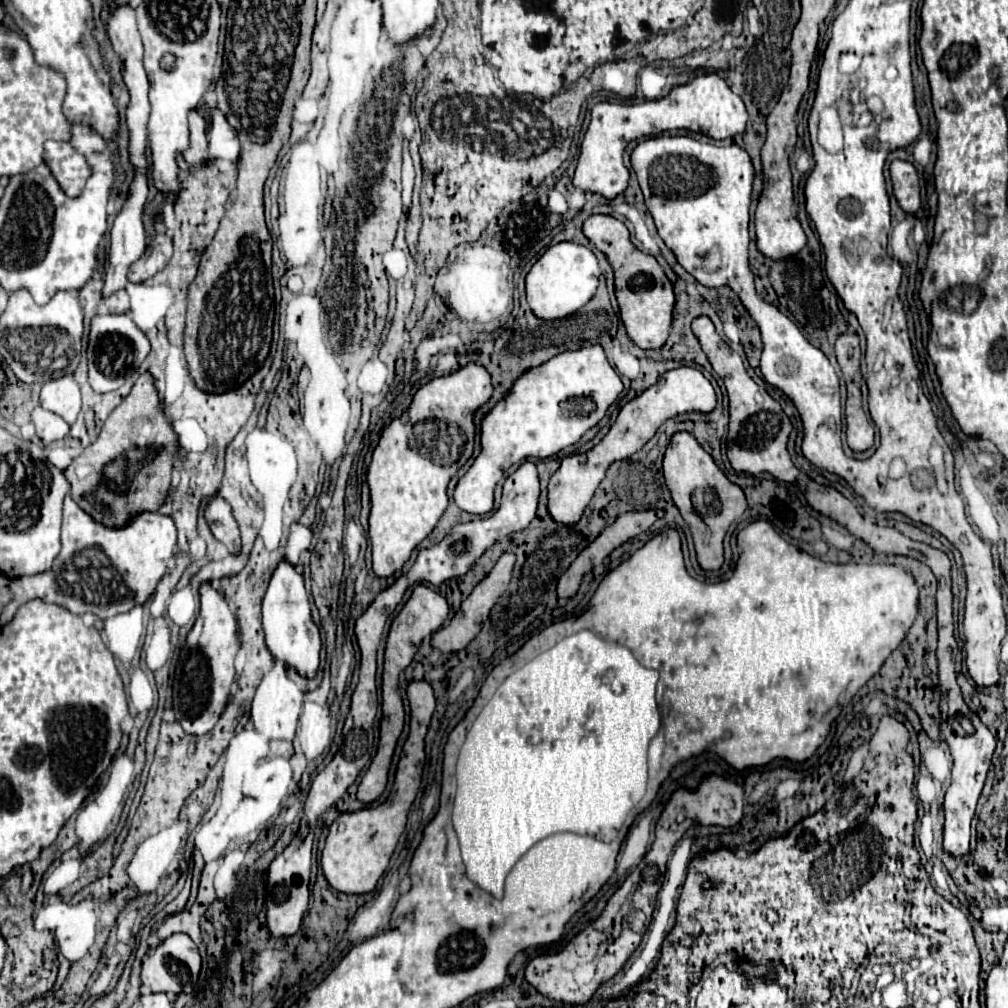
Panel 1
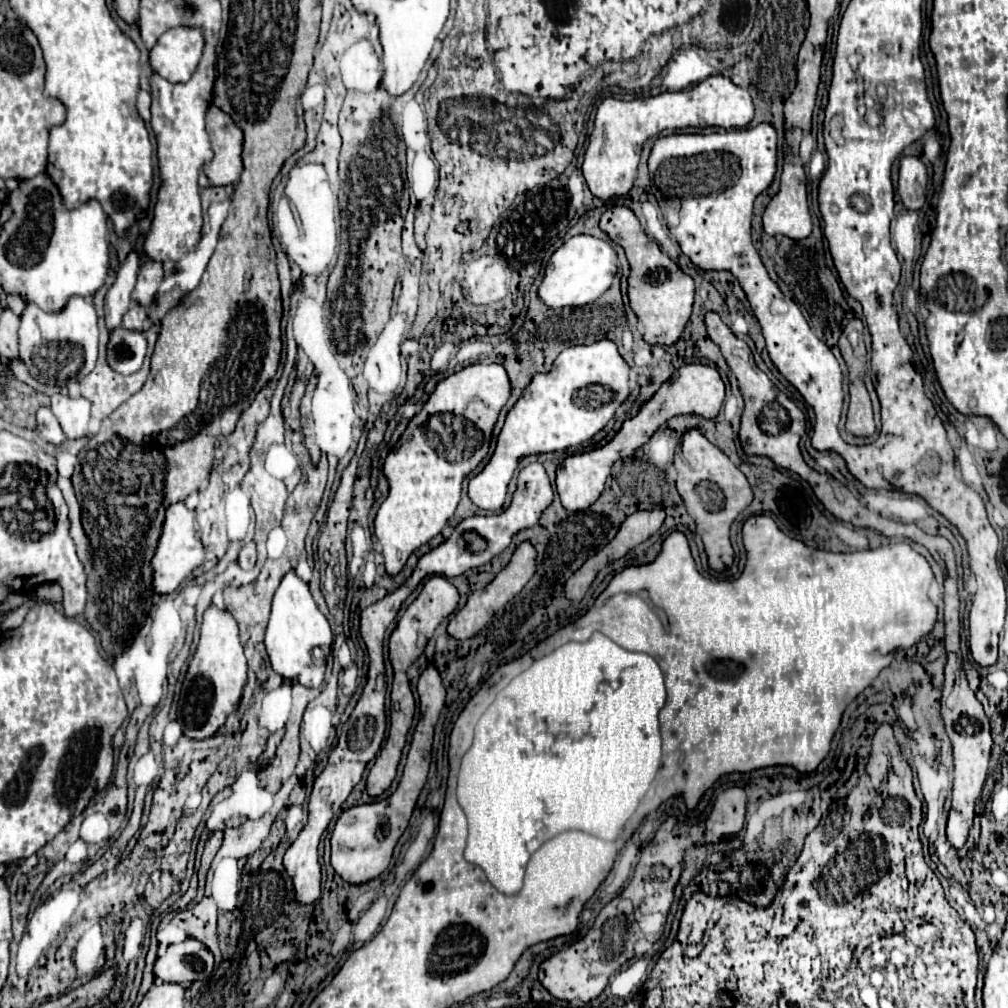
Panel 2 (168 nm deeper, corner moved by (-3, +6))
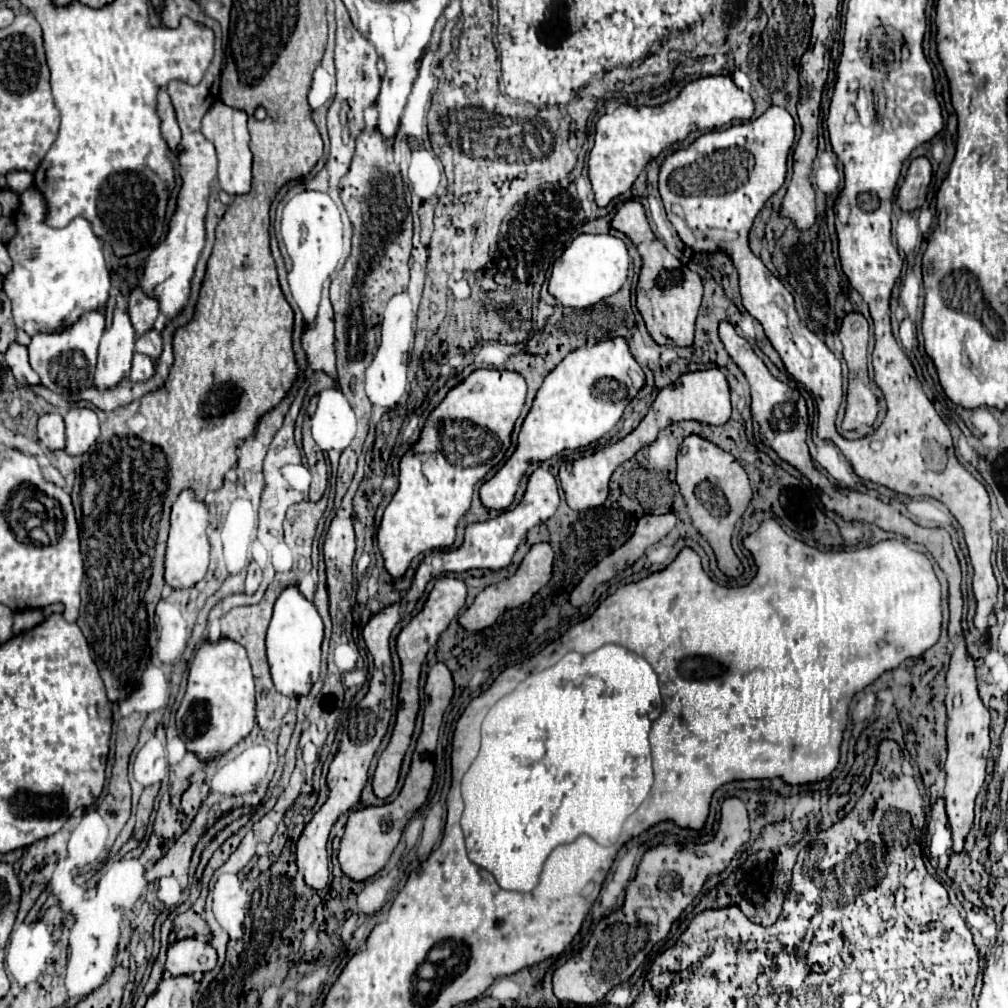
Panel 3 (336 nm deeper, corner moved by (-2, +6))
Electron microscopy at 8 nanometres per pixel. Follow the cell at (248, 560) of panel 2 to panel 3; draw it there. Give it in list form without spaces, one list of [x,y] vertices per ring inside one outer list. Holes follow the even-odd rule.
[[[252,561],[248,567],[248,577],[246,577],[246,595],[254,595],[260,587],[260,581],[262,581],[262,569],[258,567],[256,561]]]

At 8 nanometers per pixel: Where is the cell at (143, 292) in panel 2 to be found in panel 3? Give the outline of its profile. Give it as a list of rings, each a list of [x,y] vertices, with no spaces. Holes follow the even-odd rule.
[[[136,287],[128,297],[128,315],[132,321],[132,327],[136,331],[136,337],[148,333],[148,329],[154,329],[156,317],[158,317],[158,303],[156,299],[142,293],[140,287]]]

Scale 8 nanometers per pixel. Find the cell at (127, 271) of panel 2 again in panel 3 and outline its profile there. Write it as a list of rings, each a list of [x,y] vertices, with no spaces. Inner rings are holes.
[[[116,309],[112,327],[106,329],[100,341],[98,365],[94,373],[96,389],[100,391],[116,389],[116,385],[120,385],[130,375],[134,341],[136,341],[136,335],[134,335],[128,313]]]

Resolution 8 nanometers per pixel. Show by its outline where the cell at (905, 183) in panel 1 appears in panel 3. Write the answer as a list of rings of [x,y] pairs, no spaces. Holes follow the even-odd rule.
[[[918,157],[910,163],[908,171],[906,171],[906,179],[898,189],[898,197],[896,203],[900,205],[902,211],[914,211],[918,209],[922,191],[928,187],[932,179],[932,165],[926,157]]]

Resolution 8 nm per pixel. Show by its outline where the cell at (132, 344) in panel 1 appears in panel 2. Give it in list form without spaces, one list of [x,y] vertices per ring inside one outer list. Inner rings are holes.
[[[117,327],[109,333],[105,359],[113,371],[121,375],[131,375],[139,371],[145,353],[147,353],[147,339],[143,331]]]

